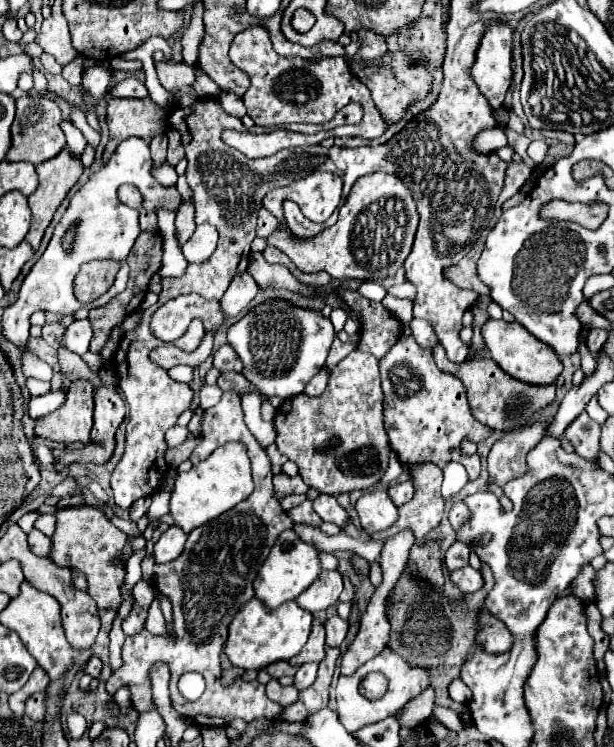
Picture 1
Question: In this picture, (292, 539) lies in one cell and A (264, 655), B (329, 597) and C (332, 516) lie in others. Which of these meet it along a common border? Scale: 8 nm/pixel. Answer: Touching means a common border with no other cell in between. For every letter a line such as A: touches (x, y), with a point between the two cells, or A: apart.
A: touches (271, 607)
B: touches (310, 586)
C: apart

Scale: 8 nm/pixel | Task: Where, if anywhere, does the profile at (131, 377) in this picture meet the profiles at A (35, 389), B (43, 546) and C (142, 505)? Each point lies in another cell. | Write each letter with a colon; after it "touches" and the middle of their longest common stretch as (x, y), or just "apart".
A: apart
B: apart
C: touches (139, 498)

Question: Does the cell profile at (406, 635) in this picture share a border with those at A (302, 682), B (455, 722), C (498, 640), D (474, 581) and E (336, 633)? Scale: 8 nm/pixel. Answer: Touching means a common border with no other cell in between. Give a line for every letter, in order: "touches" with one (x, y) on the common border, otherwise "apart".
A: apart
B: touches (448, 708)
C: touches (477, 625)
D: touches (474, 592)
E: apart

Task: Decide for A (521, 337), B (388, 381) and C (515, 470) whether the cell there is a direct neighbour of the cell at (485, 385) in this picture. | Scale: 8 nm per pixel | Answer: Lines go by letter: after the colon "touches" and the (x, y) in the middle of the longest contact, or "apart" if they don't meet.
A: touches (513, 376)
B: touches (463, 386)
C: touches (520, 428)

